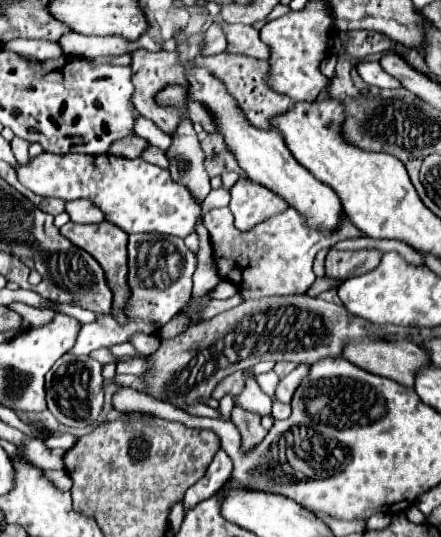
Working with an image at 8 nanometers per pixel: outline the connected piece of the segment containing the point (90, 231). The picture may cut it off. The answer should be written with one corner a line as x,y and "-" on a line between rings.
67,222
63,228
61,228
61,234
65,238
69,238
75,246
87,250
105,270
107,274
107,282
115,294
115,306
113,306
113,316
117,322
127,322
127,314
123,314
129,298
131,298
131,290
129,290
129,284
127,284
127,234
123,230
119,230
115,224
111,222
99,222
99,224
73,224
73,222

